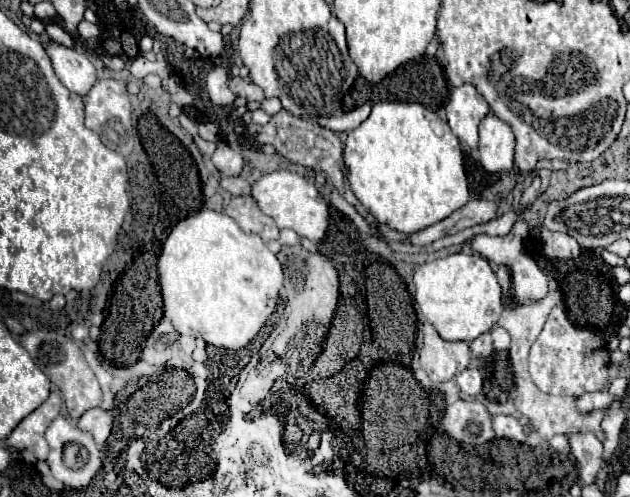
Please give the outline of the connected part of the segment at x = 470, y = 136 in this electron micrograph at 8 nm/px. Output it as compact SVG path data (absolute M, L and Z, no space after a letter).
M463 84L451 90L451 98L445 110L453 134L461 140L461 144L465 144L469 152L475 152L479 146L477 126L491 112L485 98L473 84Z

